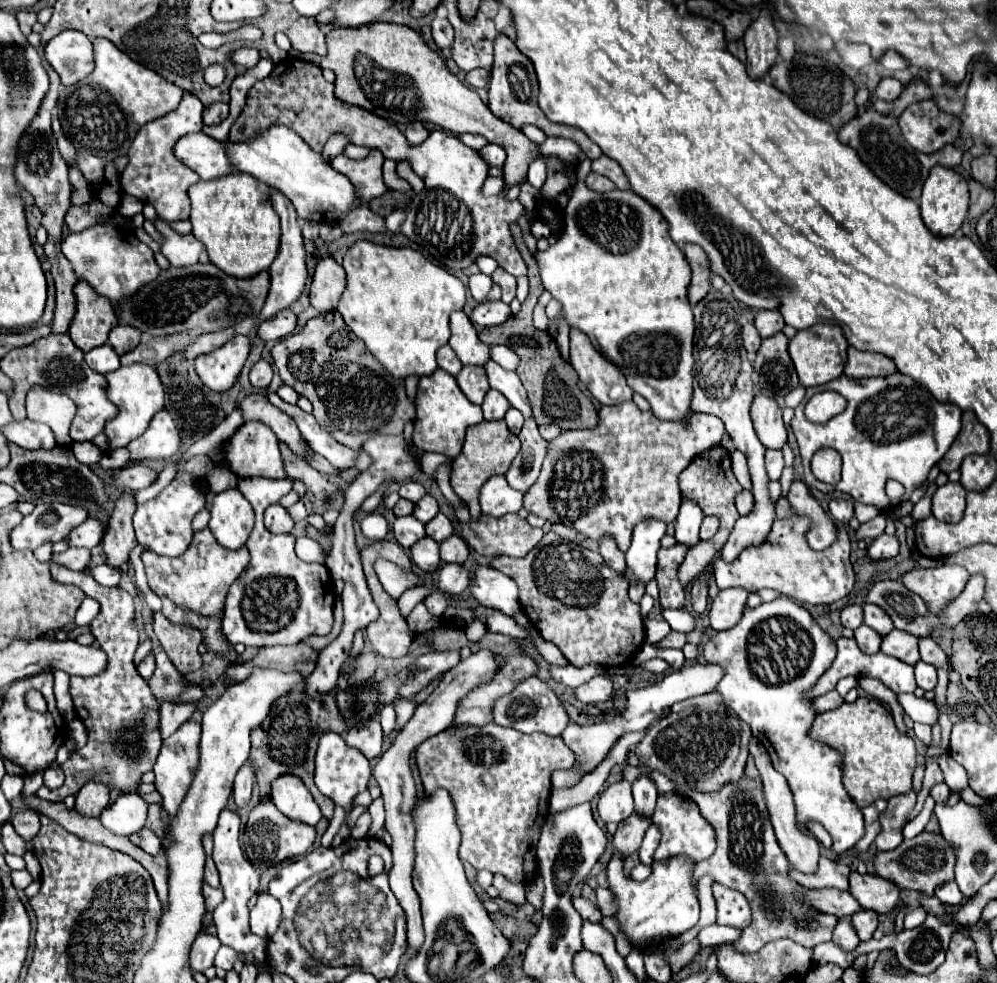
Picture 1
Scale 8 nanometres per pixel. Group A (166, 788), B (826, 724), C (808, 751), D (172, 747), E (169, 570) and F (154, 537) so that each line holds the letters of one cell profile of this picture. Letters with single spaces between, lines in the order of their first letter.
A D
B
C
E
F

